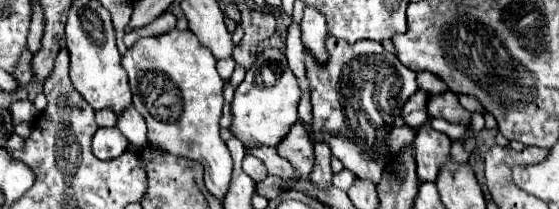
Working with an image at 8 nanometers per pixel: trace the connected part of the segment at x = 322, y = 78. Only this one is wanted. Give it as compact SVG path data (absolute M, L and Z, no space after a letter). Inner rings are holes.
M327 36L325 48L329 54L325 64L319 64L305 52L307 82L313 102L313 138L315 142L325 142L347 170L377 186L389 156L395 158L407 146L415 146L415 128L407 126L401 114L405 102L417 92L415 72L403 66L399 58L389 54L379 42L349 44L347 40ZM351 130L357 134L357 144L361 148L355 144ZM377 130L389 130L389 134L379 134L381 140Z

